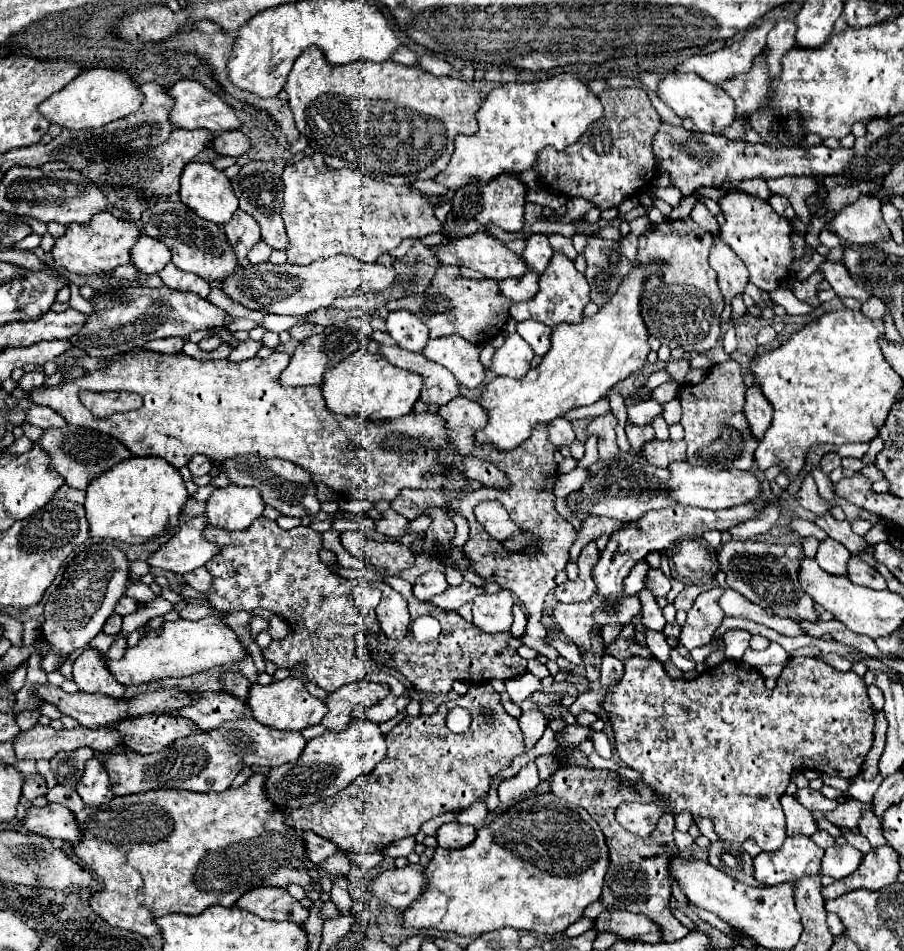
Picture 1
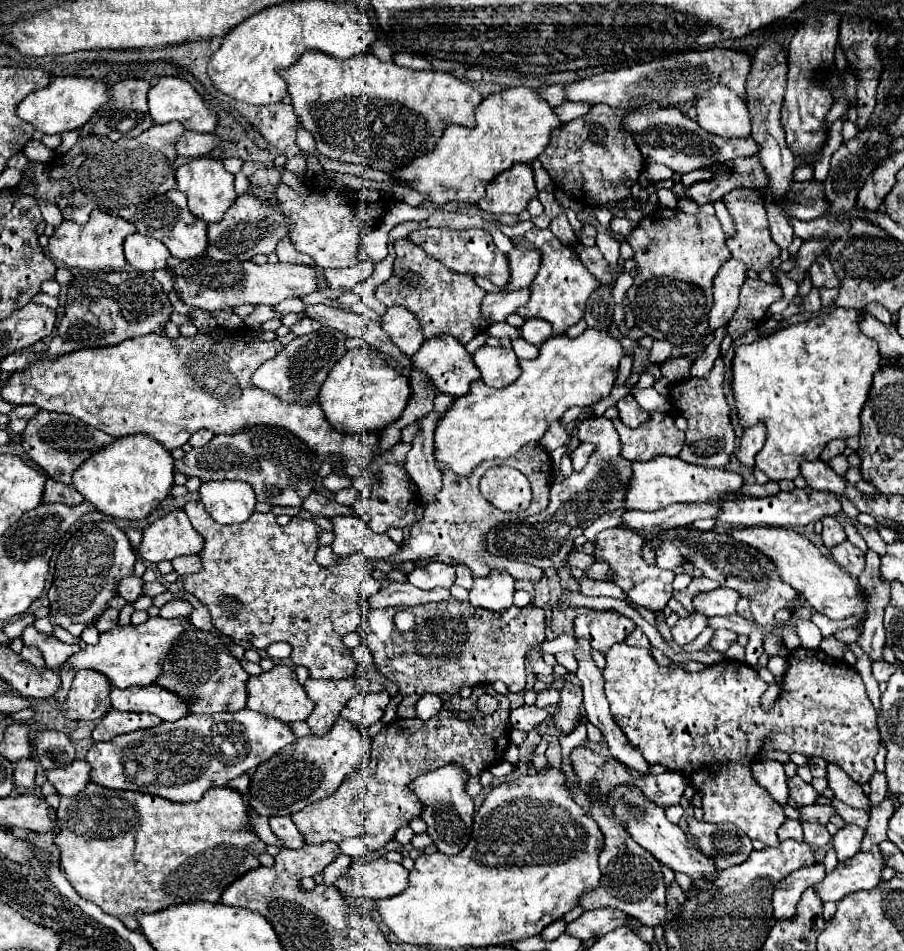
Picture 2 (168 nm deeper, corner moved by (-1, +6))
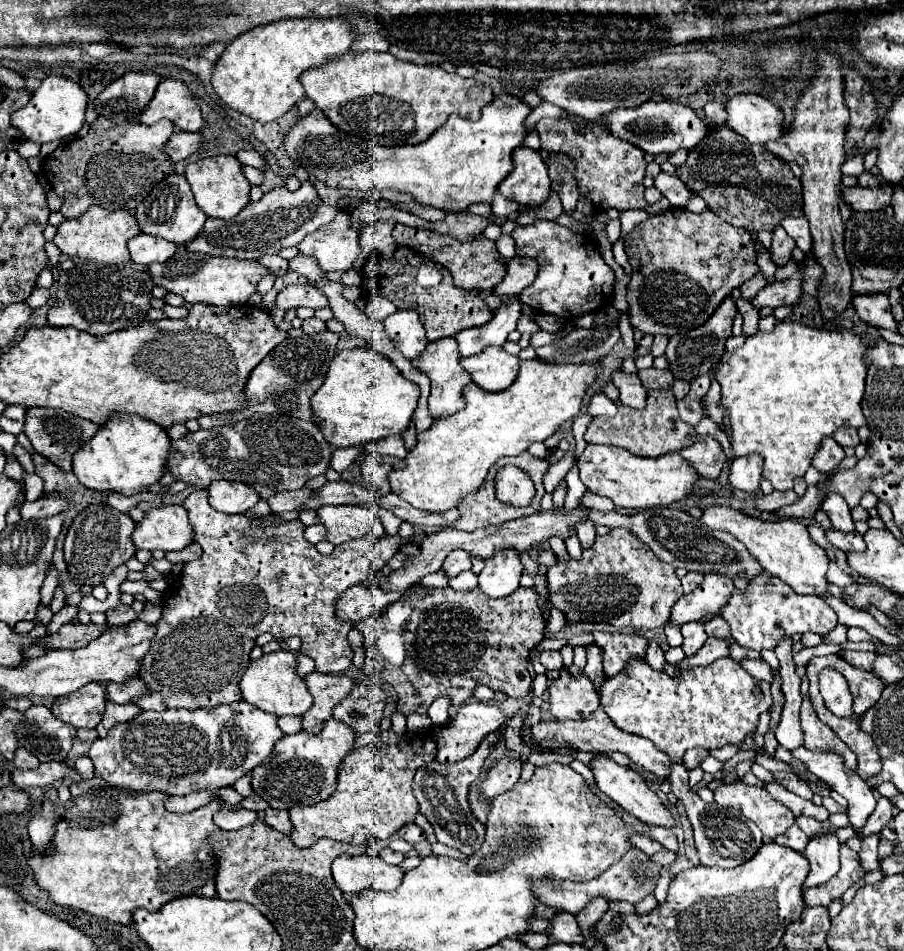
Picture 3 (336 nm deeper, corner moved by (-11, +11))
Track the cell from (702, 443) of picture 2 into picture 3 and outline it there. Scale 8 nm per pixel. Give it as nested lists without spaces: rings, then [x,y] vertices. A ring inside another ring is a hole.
[[[704,436],[704,440],[696,440],[690,448],[682,448],[680,456],[704,478],[716,480],[726,462],[720,444],[712,436]]]

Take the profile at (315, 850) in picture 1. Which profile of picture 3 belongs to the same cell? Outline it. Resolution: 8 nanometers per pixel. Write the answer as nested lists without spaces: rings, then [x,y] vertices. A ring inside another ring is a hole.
[[[268,808],[264,822],[266,822],[270,828],[280,830],[280,832],[286,834],[286,836],[288,836],[290,830],[292,830],[292,822],[290,822],[288,810],[274,810],[274,808]]]

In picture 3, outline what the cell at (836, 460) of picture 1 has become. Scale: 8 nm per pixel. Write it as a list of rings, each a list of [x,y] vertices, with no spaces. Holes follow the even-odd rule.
[[[838,428],[836,434],[832,434],[832,438],[842,446],[858,446],[860,440],[858,440],[858,432],[854,428]]]

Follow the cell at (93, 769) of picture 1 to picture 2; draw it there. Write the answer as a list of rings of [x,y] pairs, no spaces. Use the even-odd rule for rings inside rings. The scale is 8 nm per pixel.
[[[74,761],[64,769],[46,771],[48,781],[56,787],[56,791],[64,797],[74,797],[86,789],[90,783],[90,763],[88,761]]]

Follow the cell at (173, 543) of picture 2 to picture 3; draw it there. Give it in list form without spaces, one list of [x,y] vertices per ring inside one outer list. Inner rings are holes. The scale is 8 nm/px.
[[[184,506],[150,510],[134,528],[132,542],[144,550],[182,550],[192,542],[192,526]]]

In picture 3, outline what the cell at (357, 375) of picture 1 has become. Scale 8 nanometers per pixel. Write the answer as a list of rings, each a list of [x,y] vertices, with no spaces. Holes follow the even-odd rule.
[[[370,348],[342,350],[334,356],[324,384],[312,396],[312,422],[322,430],[326,440],[336,448],[360,446],[402,434],[418,406],[420,388],[406,380],[400,370]]]

